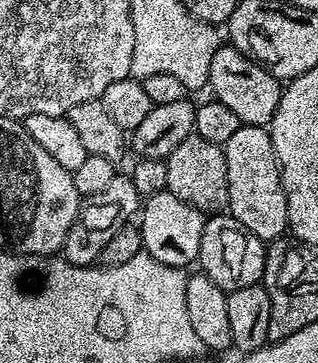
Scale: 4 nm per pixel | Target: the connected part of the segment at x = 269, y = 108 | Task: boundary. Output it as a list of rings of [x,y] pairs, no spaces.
[[[225,43],[211,58],[208,88],[213,89],[212,96],[215,100],[229,108],[242,125],[268,127],[279,107],[283,85],[278,78],[270,75],[263,65]]]

